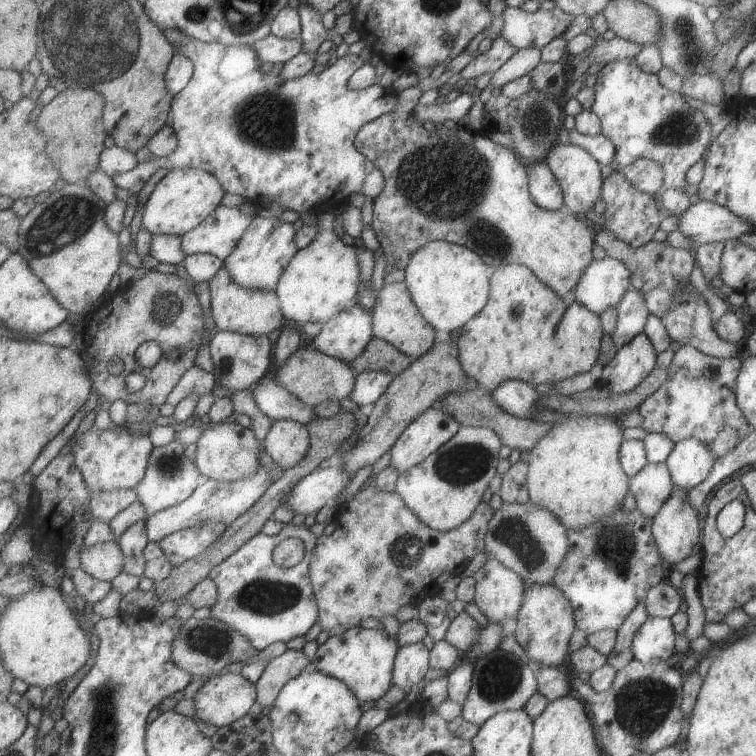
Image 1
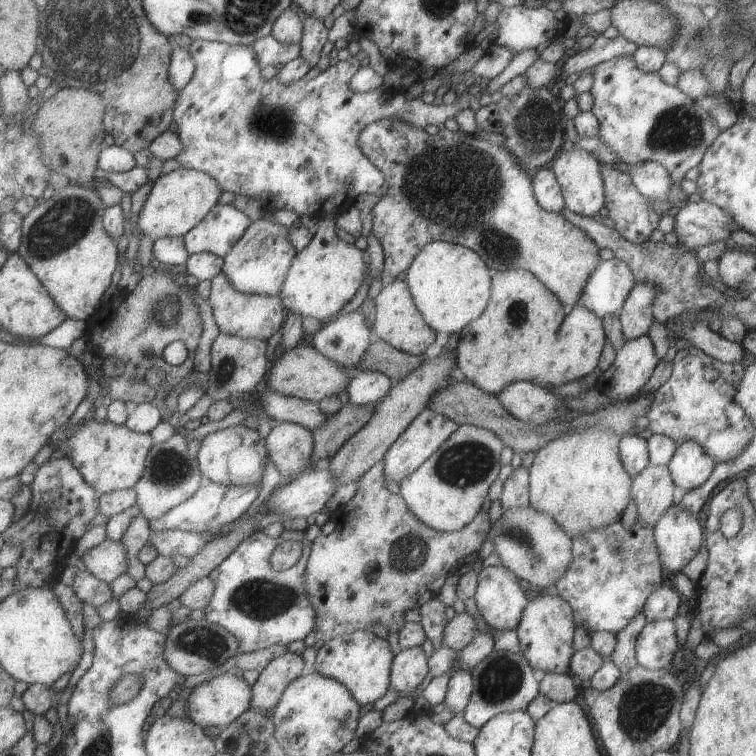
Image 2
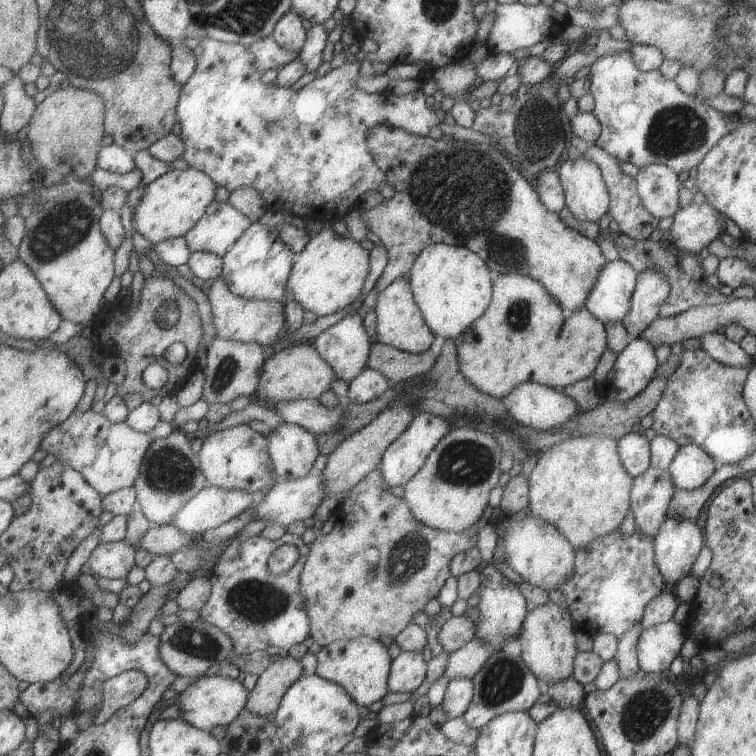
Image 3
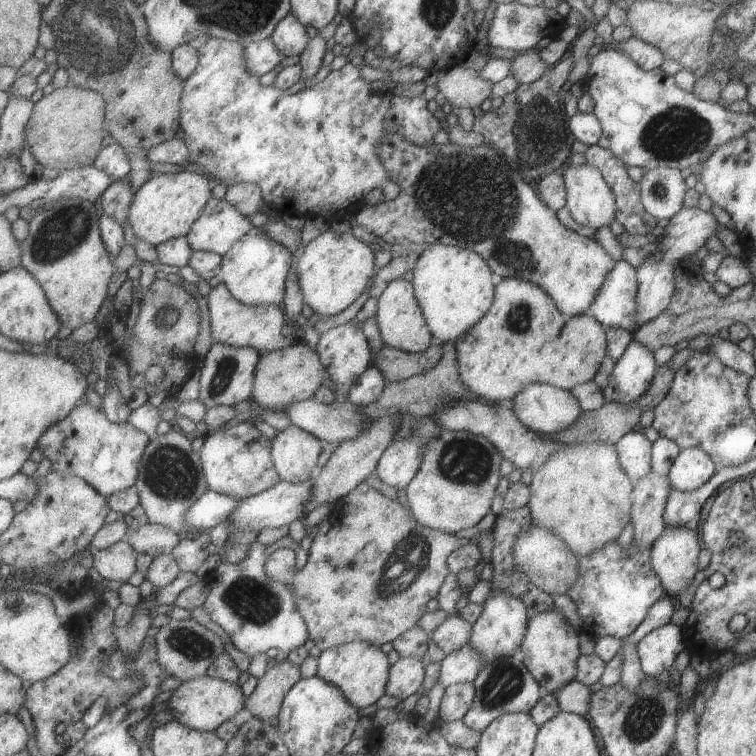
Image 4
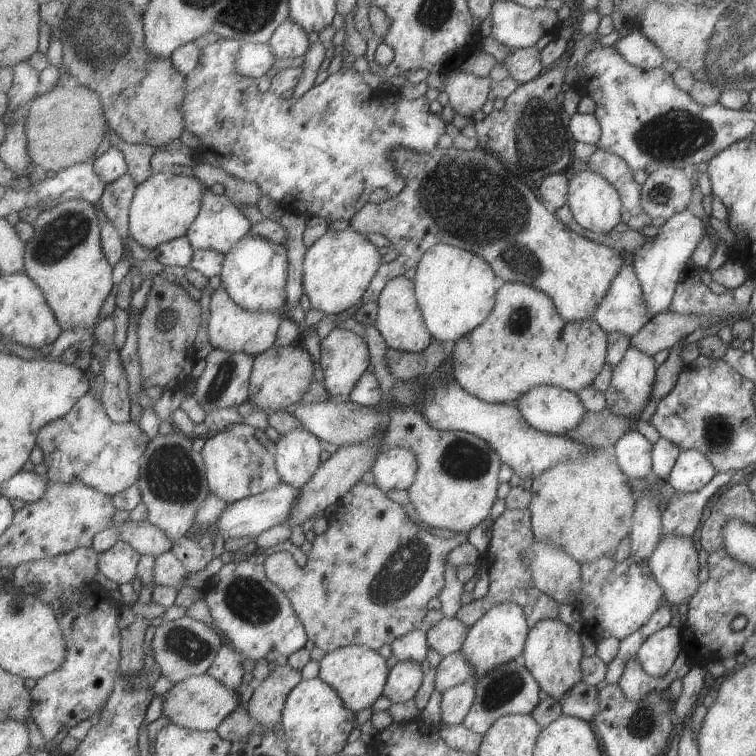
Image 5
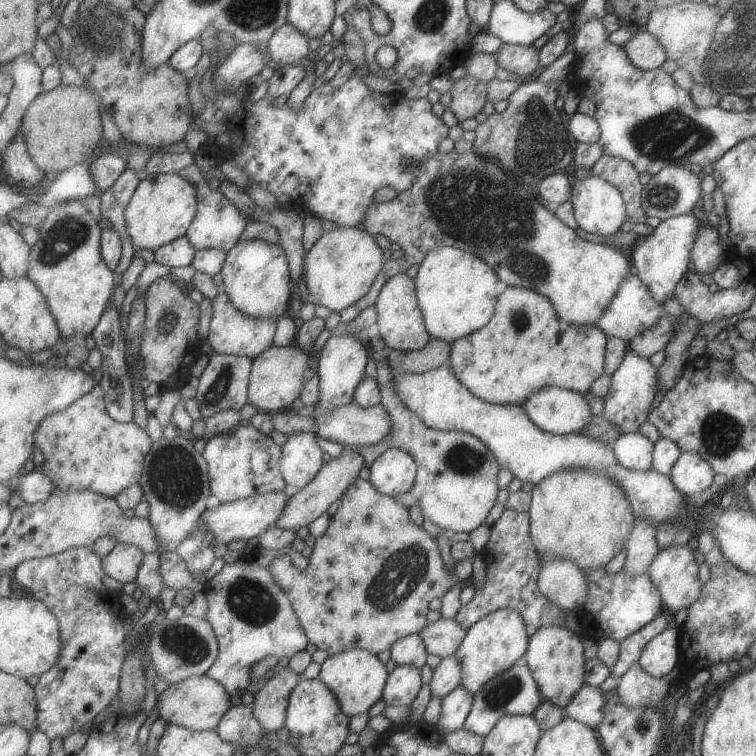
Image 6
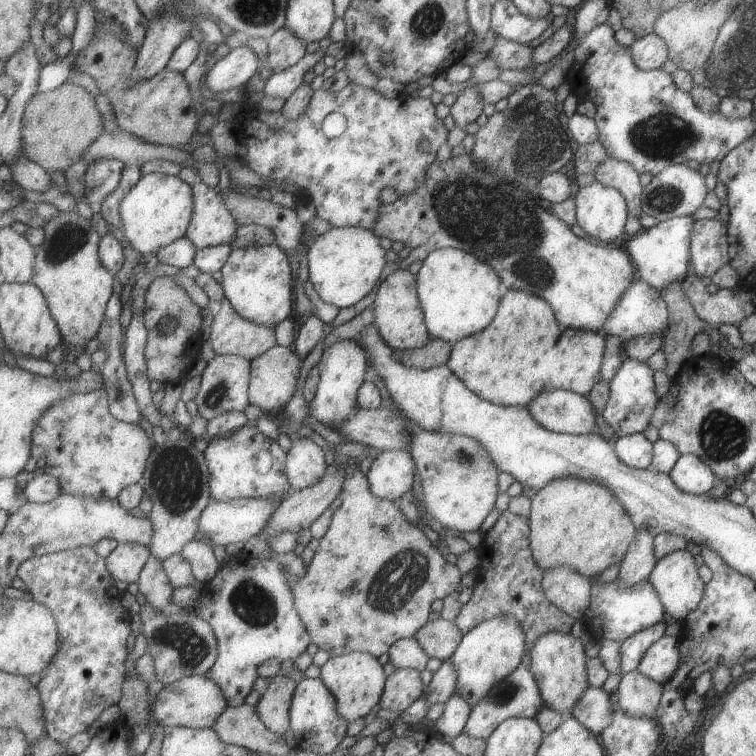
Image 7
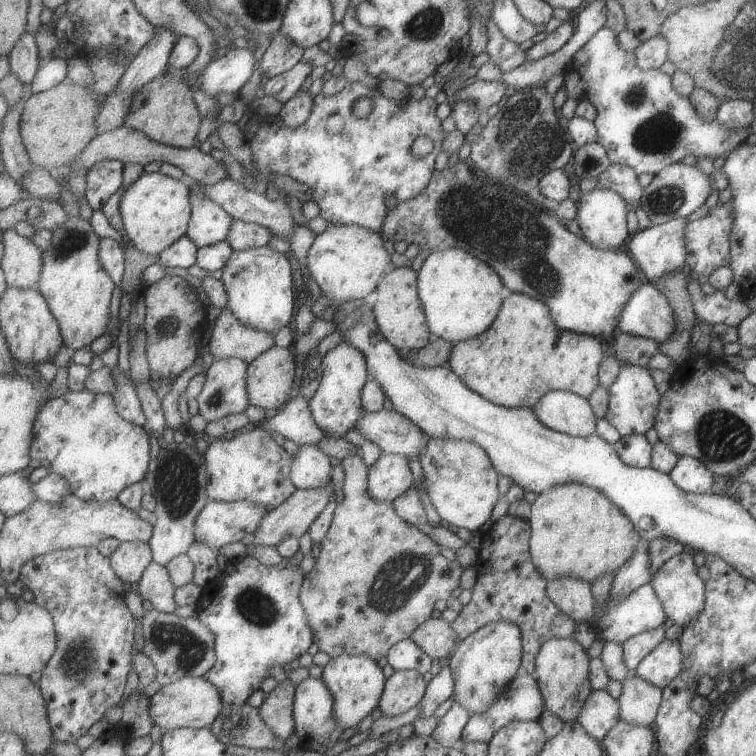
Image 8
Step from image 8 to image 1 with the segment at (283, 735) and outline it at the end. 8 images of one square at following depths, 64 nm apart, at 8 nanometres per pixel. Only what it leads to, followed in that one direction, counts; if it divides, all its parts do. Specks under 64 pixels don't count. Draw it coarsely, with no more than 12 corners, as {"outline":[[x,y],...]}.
{"outline":[[287,649],[256,682],[257,704],[275,706],[285,685],[311,663]]}

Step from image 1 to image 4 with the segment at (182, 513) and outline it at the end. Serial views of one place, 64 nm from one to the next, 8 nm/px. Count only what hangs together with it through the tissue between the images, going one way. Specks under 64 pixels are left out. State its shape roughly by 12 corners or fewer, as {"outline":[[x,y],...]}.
{"outline":[[209,489],[185,514],[187,529],[206,533],[241,506],[241,498]]}

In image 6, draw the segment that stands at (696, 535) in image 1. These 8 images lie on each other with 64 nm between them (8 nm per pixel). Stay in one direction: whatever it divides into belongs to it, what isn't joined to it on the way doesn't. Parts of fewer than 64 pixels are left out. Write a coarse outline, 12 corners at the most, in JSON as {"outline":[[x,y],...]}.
{"outline":[[686,545],[655,553],[649,580],[675,615],[697,598],[702,582]]}

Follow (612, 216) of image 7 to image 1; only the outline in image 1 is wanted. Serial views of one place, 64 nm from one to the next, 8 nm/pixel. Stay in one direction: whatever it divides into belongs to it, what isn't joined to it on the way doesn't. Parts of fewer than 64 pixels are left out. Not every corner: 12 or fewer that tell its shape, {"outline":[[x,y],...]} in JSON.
{"outline":[[557,143],[544,163],[564,209],[593,210],[601,167],[589,152]]}

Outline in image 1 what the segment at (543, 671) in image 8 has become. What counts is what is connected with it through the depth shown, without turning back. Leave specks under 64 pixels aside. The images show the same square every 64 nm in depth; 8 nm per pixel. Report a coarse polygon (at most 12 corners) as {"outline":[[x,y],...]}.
{"outline":[[555,585],[523,591],[512,623],[530,660],[565,669],[573,610]]}

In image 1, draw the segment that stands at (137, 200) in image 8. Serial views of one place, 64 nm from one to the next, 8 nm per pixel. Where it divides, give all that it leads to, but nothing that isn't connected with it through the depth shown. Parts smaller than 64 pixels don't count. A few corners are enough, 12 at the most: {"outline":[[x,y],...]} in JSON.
{"outline":[[173,169],[156,184],[141,220],[182,237],[222,204],[214,174]]}

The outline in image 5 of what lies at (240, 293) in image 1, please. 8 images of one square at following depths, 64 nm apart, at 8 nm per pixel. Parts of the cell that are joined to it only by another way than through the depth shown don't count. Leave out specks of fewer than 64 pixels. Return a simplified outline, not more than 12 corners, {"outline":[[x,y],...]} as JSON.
{"outline":[[211,292],[213,348],[257,356],[277,345],[285,311],[245,310]]}

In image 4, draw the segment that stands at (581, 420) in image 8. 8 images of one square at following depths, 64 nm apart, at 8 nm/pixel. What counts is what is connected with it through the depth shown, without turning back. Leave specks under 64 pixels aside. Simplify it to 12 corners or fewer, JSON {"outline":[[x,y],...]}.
{"outline":[[543,383],[520,389],[512,410],[543,435],[581,414],[569,390]]}

